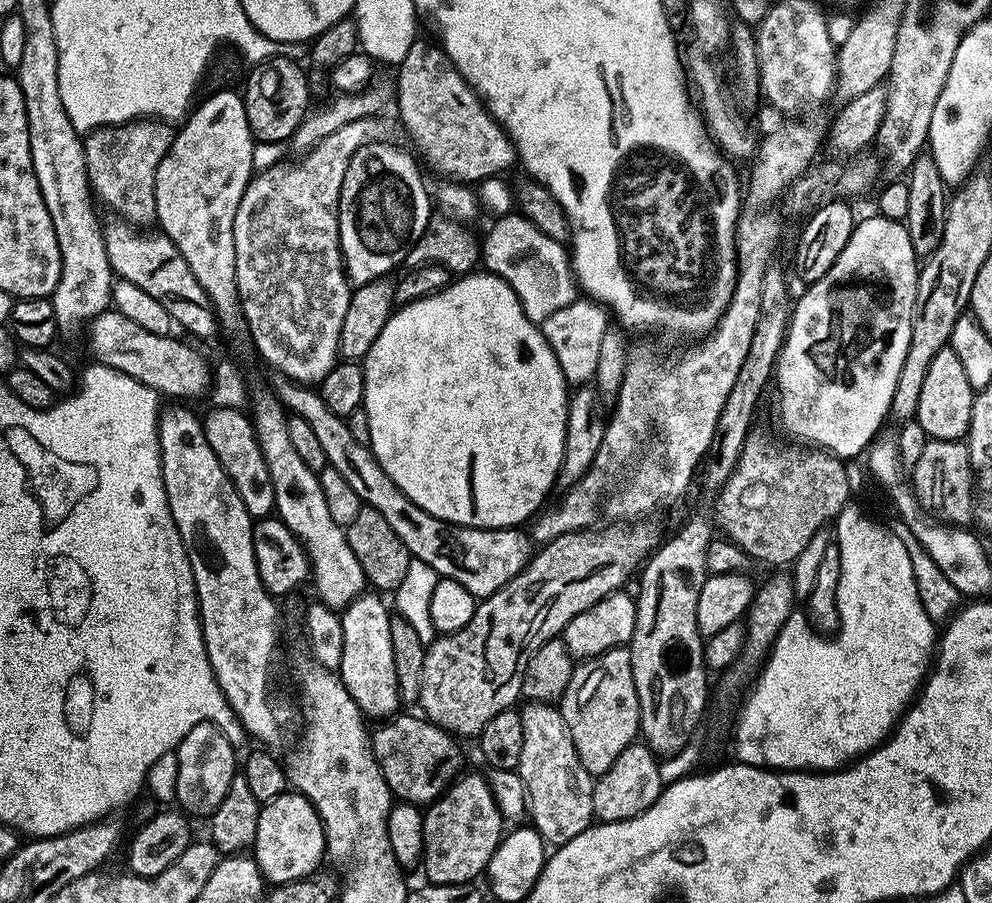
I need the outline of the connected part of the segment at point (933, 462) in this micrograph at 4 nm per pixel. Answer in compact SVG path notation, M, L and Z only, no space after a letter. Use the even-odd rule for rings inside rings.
M933 439L926 443L914 468L914 480L912 478L917 499L926 510L938 514L941 521L951 525L971 525L975 519L976 473L970 462L967 443Z

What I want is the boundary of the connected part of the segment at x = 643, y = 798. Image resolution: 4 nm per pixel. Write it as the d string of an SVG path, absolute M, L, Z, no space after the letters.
M637 742L626 749L622 758L596 780L594 786L594 817L601 824L617 824L646 814L664 793L666 787L660 769L661 761L644 742Z

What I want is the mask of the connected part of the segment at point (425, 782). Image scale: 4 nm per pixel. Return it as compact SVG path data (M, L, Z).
M403 716L381 723L384 725L377 730L376 736L374 732L370 740L372 755L380 763L393 797L403 798L415 806L431 806L452 788L461 775L460 767L464 760L460 757L459 746L443 727L427 719L415 720L412 716Z

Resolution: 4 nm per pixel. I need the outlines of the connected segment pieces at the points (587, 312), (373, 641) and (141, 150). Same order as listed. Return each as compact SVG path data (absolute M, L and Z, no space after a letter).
M582 298L564 310L558 311L549 321L541 325L541 332L558 358L564 377L571 389L589 387L598 372L600 352L607 330L611 327L609 311L595 301Z
M361 594L354 603L343 609L342 634L346 634L346 642L342 646L342 666L338 680L365 717L392 718L401 711L400 672L396 669L396 636L392 633L393 613L390 608L388 613L388 608L380 601L383 599L379 595L368 595Z
M153 119L136 120L130 125L100 128L96 132L89 133L84 140L84 149L86 150L89 187L97 205L114 212L117 219L138 230L153 229L159 223L156 196L157 171L165 160L166 154L173 148L177 135L178 130L175 125Z

